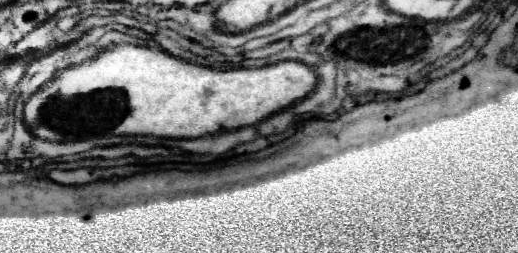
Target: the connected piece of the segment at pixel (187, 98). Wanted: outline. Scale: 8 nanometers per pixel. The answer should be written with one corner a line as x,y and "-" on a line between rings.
110,45
106,47
104,51
100,51
94,59
88,59
84,63
74,63
74,65
68,65
64,67
54,79
46,81
28,101
22,99
22,109
20,115
24,110
24,125
26,129
34,135
34,137
40,137
40,139
48,139
48,141
78,141
78,139
86,139
90,137
92,139
92,129
94,129
94,137
104,137
104,135
152,135
152,137
172,137
172,139
196,139
196,137
204,137
204,135
212,135
212,133
218,133
218,131
230,131
230,129
240,129
240,127
248,127
248,125
256,125
260,123
262,119
266,119
268,115
280,111
280,109
286,109
290,107
292,103
304,99
314,87
316,87
316,73
300,63
300,61
280,61
280,63
274,63
274,65
266,65
266,67
260,67
260,69
228,69
228,71
218,71
218,69
210,69
210,67
202,67
202,65
194,65
194,63
188,63
188,61
182,61
178,57
172,57
168,55
166,51
162,49
150,49
150,47
140,47
140,45

